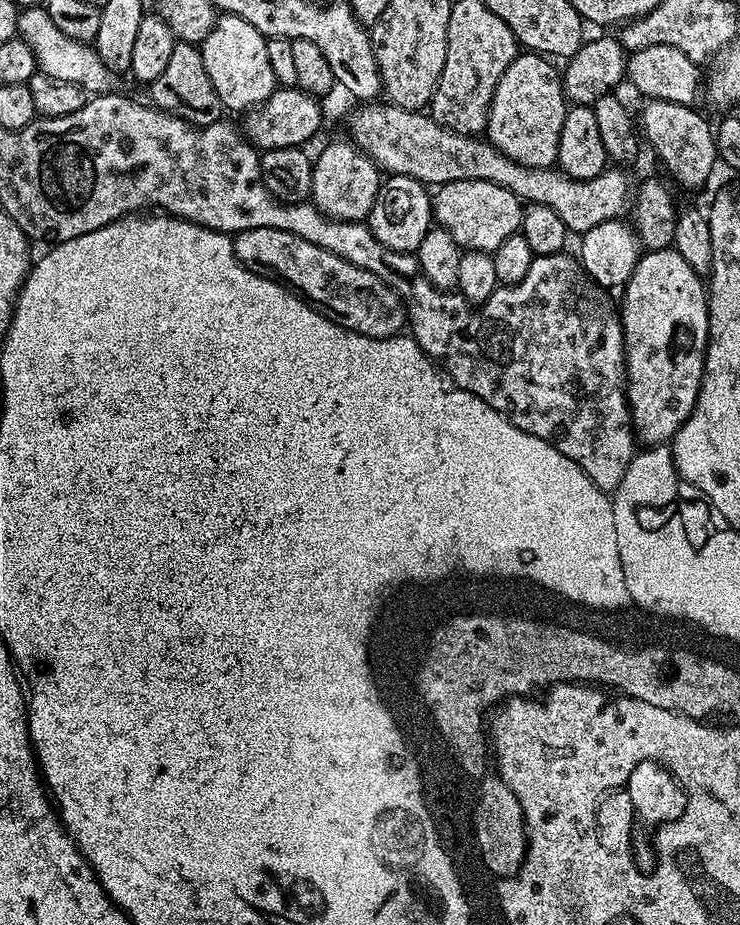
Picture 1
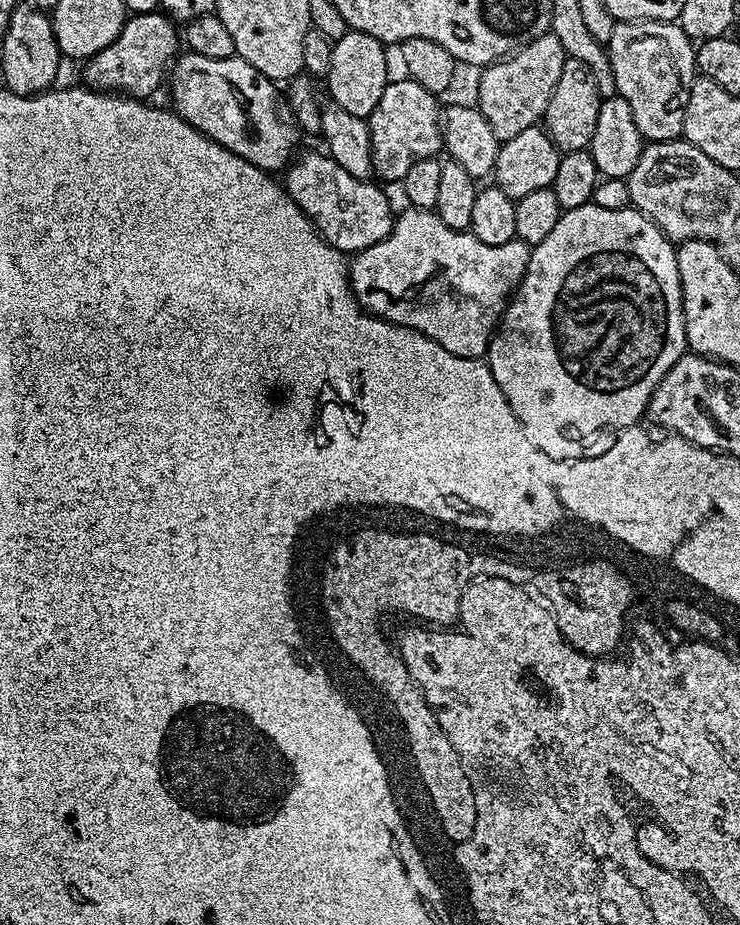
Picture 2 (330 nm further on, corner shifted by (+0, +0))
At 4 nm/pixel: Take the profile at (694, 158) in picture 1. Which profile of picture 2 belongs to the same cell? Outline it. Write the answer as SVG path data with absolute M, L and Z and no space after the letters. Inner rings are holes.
M625 20L617 22L614 34L606 45L610 66L614 70L616 95L630 102L634 113L634 123L645 141L679 140L684 135L686 102L690 102L690 90L693 80L697 79L696 48L693 41L680 29L679 23L666 20Z

